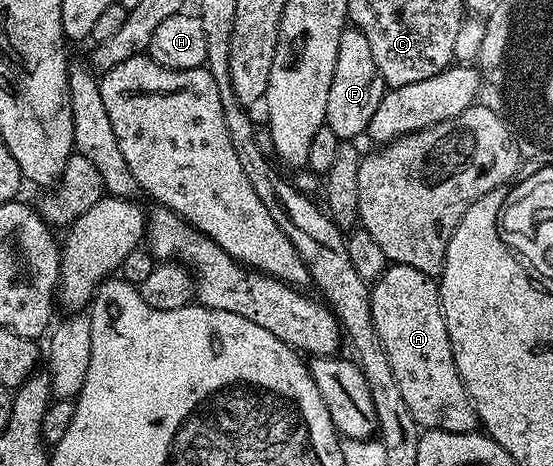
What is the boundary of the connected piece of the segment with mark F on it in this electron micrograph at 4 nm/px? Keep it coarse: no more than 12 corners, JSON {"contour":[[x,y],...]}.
{"contour":[[340,37],[325,126],[366,135],[388,88],[368,37]]}

